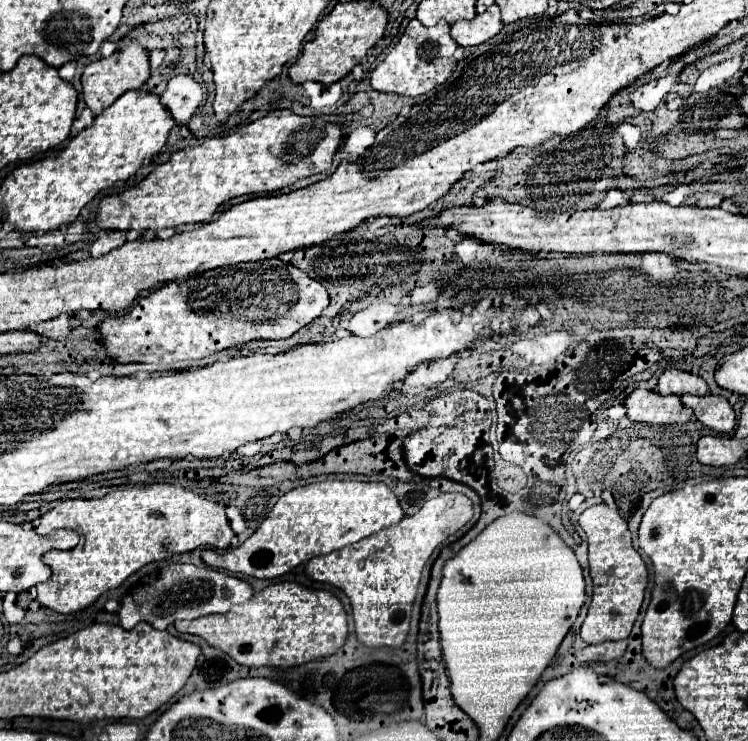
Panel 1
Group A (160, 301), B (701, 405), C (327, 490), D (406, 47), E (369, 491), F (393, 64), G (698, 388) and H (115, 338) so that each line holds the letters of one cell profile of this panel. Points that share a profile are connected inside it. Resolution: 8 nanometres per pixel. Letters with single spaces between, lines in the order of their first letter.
A H
B
C E
D F
G

